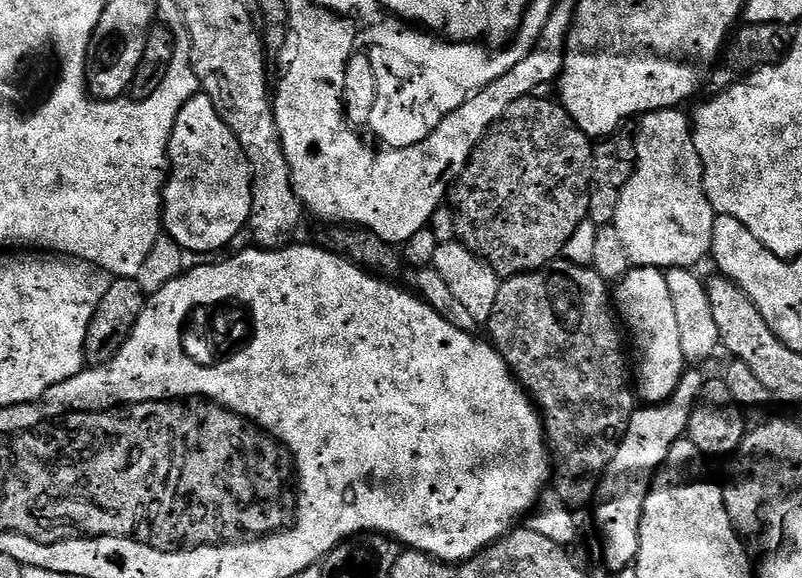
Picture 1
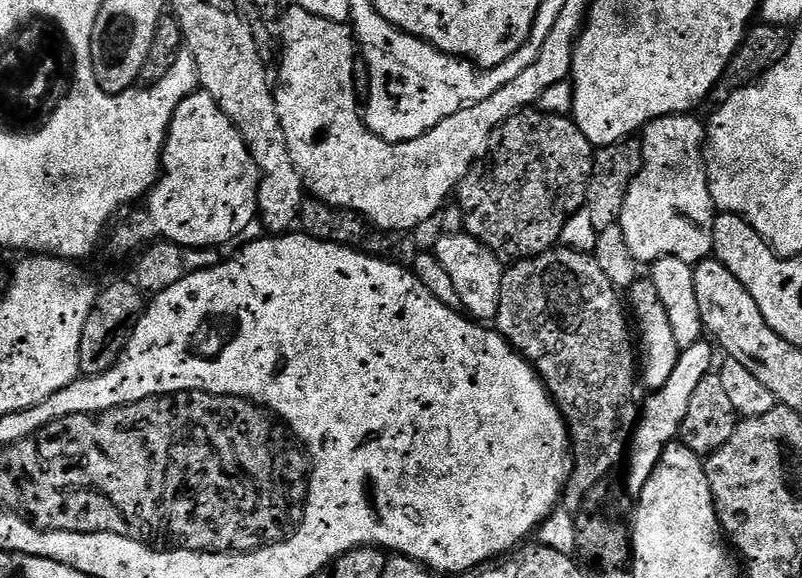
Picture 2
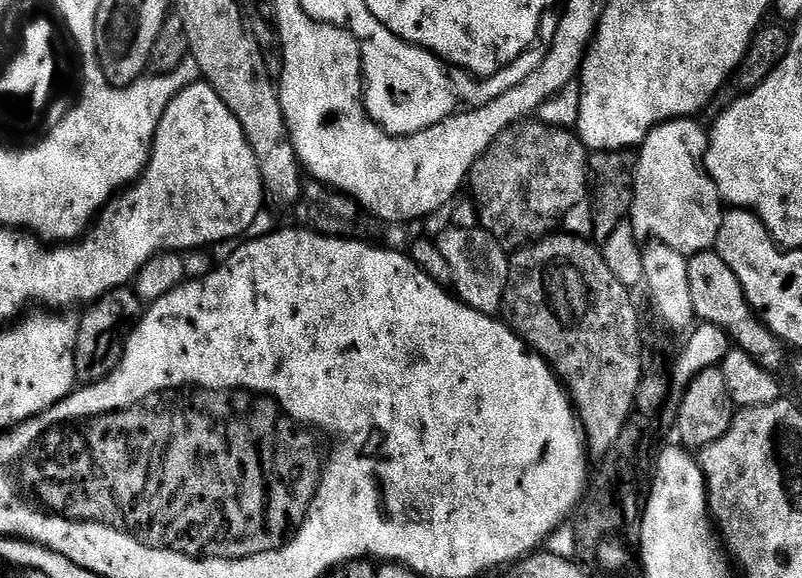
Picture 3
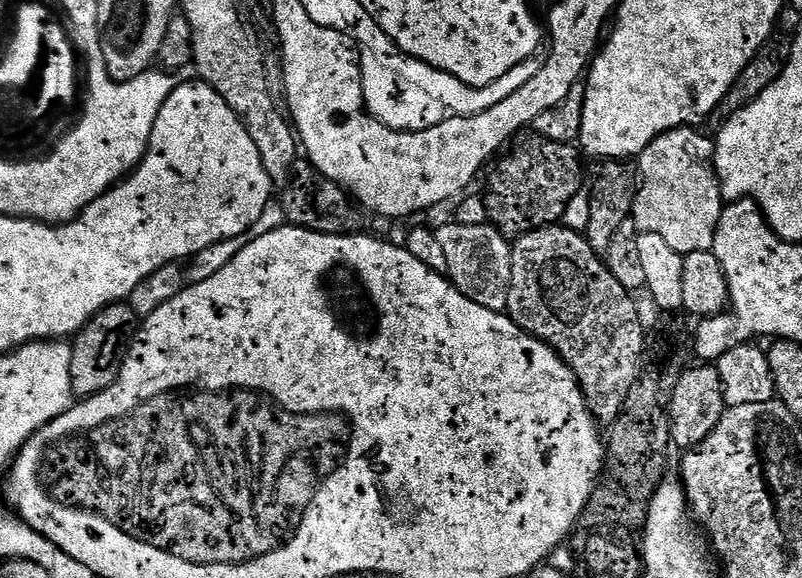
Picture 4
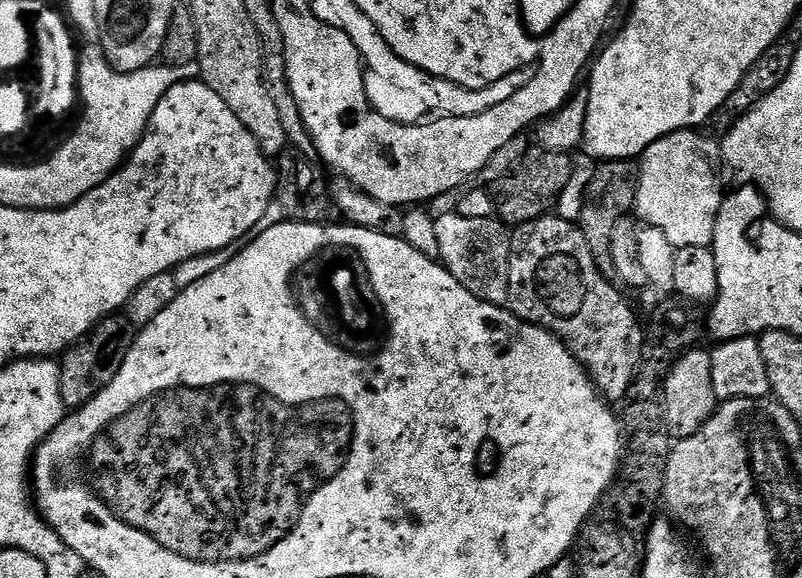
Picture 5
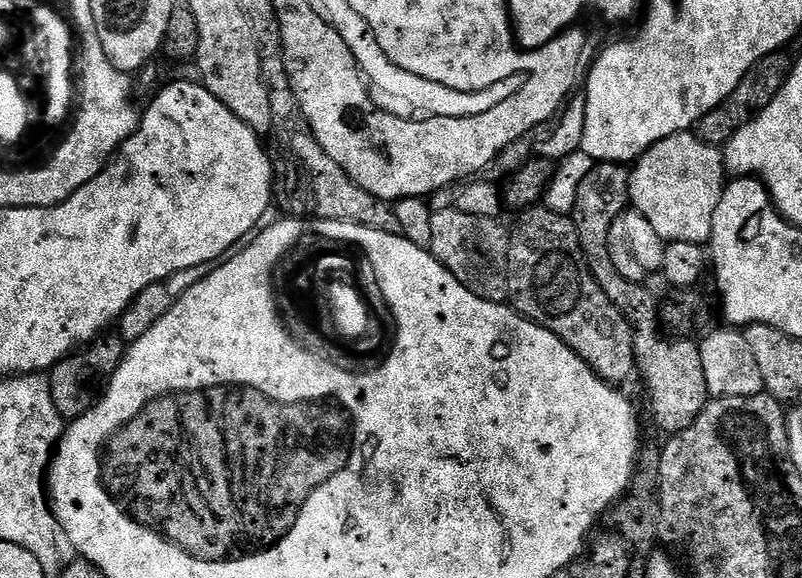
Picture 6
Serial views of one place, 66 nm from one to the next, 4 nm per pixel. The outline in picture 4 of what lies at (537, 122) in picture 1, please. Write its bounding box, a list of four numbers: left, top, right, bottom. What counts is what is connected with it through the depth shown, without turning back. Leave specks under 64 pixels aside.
[488,134,586,238]

